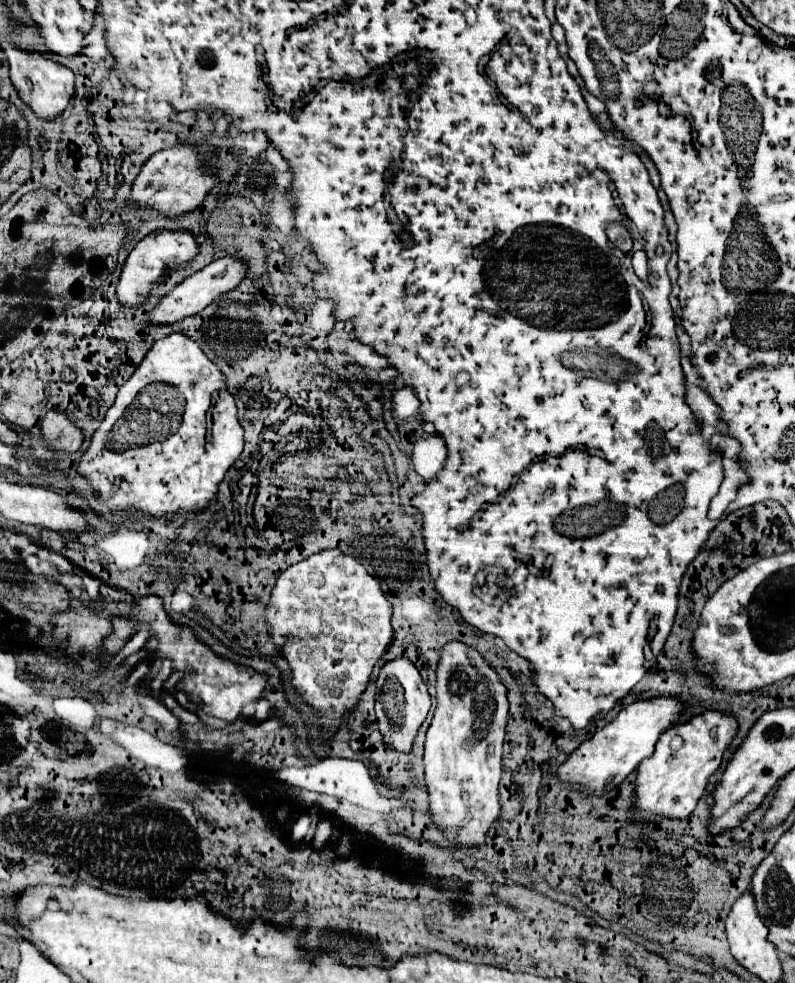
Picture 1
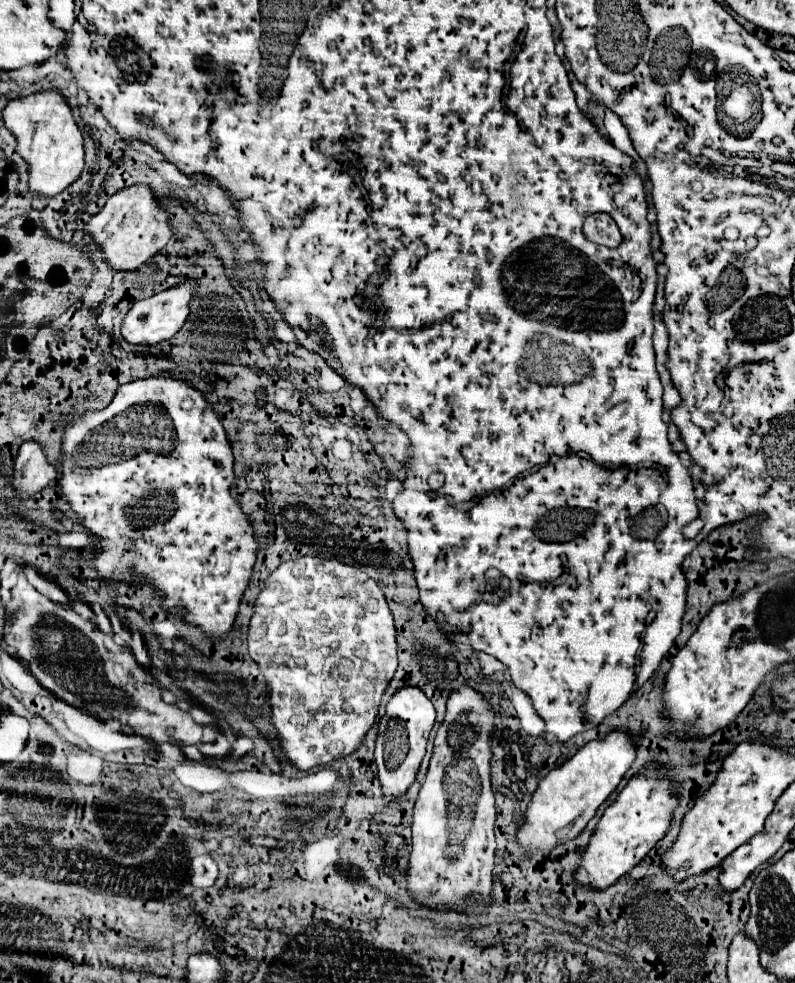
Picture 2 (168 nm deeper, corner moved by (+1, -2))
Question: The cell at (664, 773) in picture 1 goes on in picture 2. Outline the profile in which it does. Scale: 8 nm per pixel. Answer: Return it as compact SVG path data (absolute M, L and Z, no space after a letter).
M650 764L648 770L628 780L620 796L604 810L596 830L582 852L582 862L574 870L574 880L590 890L604 890L628 874L644 856L656 846L656 842L668 832L672 824L672 812L678 806L676 796L668 792L668 778L660 776L660 770Z

